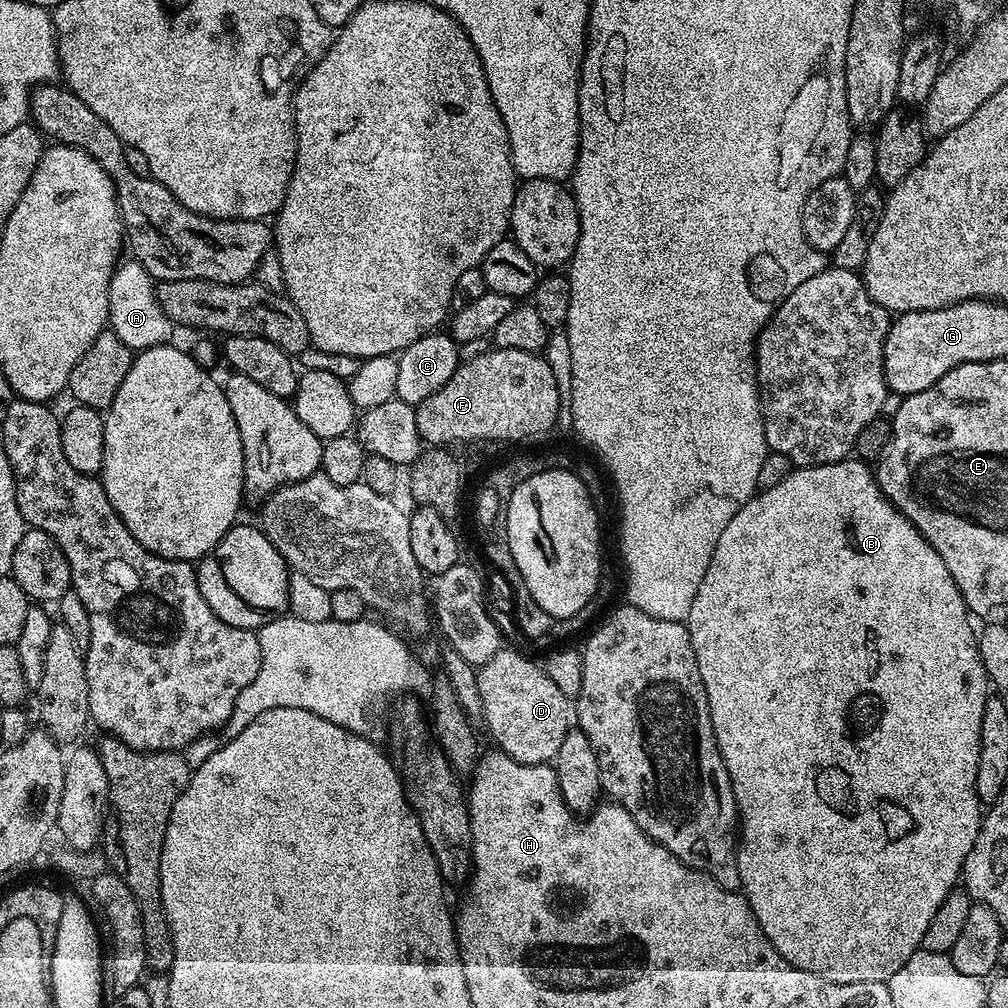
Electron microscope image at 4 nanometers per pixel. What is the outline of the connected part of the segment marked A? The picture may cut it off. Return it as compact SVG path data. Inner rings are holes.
M135 258L121 259L112 272L108 291L108 328L133 350L153 348L173 339L174 325L158 302L152 275Z

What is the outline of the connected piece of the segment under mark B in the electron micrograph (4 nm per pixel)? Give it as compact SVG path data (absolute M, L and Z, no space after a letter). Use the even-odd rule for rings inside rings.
M845 458L833 464L823 464L813 468L796 466L787 478L778 482L778 486L757 491L756 495L750 498L750 502L746 502L746 506L742 506L742 510L738 510L738 514L730 518L726 530L722 530L722 538L718 538L718 546L714 546L714 558L710 558L710 566L706 566L706 578L702 578L702 586L698 586L698 594L694 594L694 606L690 606L686 623L690 642L694 646L694 658L698 662L698 674L702 674L702 686L706 690L706 702L710 710L714 738L718 742L718 750L726 762L726 770L732 779L738 813L736 861L740 888L744 899L752 907L758 926L783 960L818 978L826 978L826 982L835 984L887 982L894 974L898 974L898 970L902 970L902 966L906 966L906 962L915 952L921 951L926 926L930 926L930 918L934 918L938 906L942 906L944 899L957 887L964 870L964 863L978 838L982 823L982 805L976 793L976 783L982 738L982 710L990 695L990 677L980 657L977 629L972 629L973 617L950 570L946 570L946 562L942 562L938 550L934 550L934 546L926 542L923 534L888 501L876 480L875 471L865 461L859 458Z

